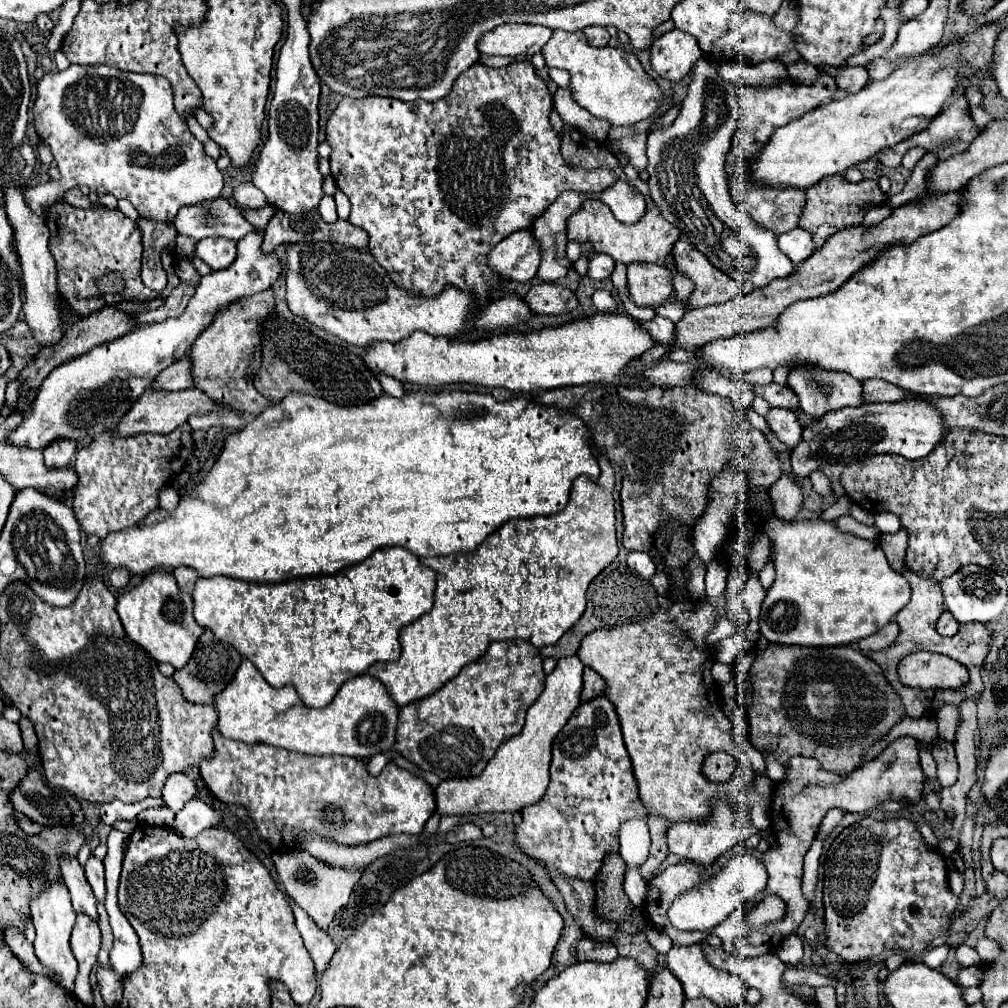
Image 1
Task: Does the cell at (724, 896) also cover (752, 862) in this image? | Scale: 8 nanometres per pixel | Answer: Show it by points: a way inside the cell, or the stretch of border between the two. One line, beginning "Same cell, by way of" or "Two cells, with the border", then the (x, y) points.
Same cell, by way of (723, 892)

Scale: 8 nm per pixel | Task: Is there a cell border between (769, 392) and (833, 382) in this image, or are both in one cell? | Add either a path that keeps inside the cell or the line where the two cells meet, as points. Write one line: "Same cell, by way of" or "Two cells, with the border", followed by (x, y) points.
Two cells, with the border (788, 385), (788, 387), (791, 387), (794, 390), (794, 393), (796, 393), (796, 395), (798, 396), (799, 408), (801, 409), (801, 411)

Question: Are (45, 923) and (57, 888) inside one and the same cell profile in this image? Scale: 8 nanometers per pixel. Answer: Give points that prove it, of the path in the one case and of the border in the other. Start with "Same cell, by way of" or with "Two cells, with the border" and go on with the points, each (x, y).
Same cell, by way of (48, 906)

